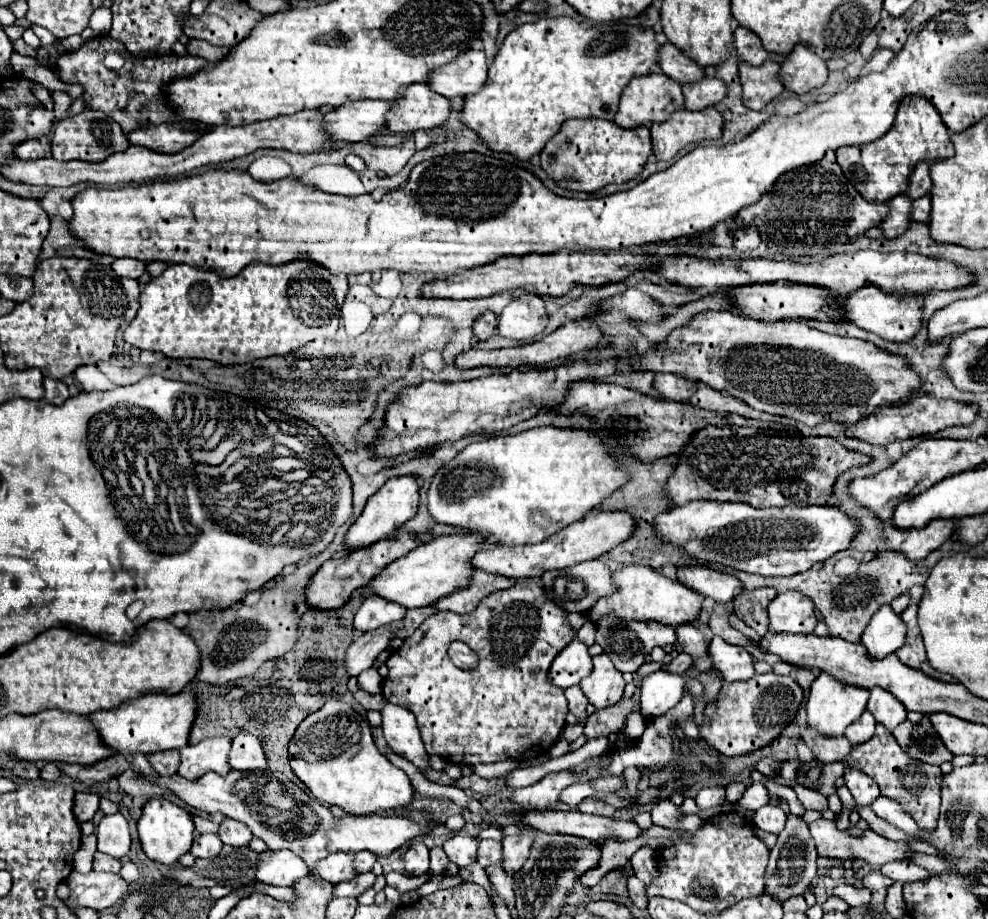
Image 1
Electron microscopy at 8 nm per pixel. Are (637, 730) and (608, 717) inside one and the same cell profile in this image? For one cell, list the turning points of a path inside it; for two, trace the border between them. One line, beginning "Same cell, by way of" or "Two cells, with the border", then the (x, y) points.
Two cells, with the border (623, 735), (625, 729), (625, 722), (628, 720), (628, 717), (630, 717), (630, 715), (632, 715), (632, 713), (636, 711)

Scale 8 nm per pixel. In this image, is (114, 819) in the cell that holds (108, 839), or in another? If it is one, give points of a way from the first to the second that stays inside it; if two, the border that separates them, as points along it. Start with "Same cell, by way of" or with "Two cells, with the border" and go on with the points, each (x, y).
Same cell, by way of (113, 829)

